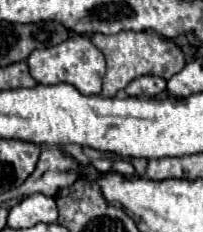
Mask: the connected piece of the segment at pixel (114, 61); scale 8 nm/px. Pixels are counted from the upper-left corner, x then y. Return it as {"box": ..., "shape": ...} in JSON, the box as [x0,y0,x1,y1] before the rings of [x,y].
{"box":[91,30,185,96],"shape":[[[123,30],[115,36],[95,34],[91,38],[91,42],[103,52],[103,56],[107,60],[107,74],[103,78],[103,96],[115,96],[131,80],[145,76],[145,74],[169,80],[173,74],[181,72],[185,66],[183,50],[173,40],[167,40],[155,32],[127,32],[127,30]]]}

